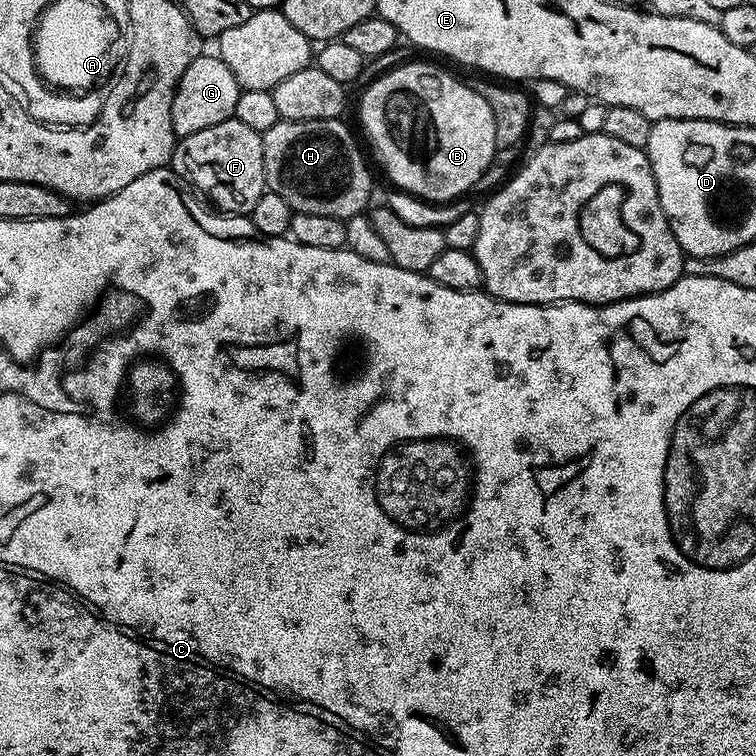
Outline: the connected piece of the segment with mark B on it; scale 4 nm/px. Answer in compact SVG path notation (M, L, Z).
M400 64L397 68L389 70L385 76L380 76L364 92L364 97L360 100L360 124L364 127L366 135L372 139L372 148L376 151L376 156L380 159L380 164L384 167L384 172L393 180L397 189L406 193L411 193L427 202L452 202L463 197L464 192L468 192L484 175L488 172L488 167L492 164L492 159L498 153L496 142L496 127L494 126L494 114L486 102L486 98L479 91L476 92L468 84L463 84L456 76L451 76L448 72L443 72L440 68L435 68L432 64Z

